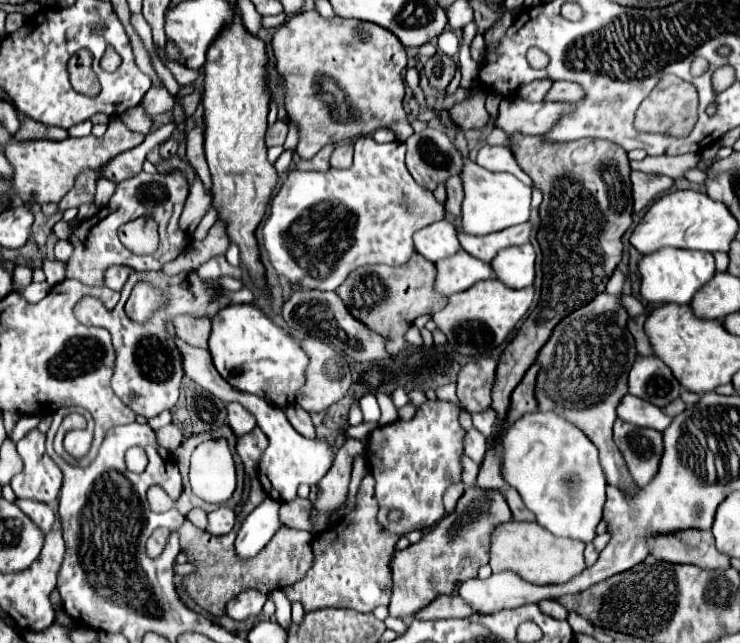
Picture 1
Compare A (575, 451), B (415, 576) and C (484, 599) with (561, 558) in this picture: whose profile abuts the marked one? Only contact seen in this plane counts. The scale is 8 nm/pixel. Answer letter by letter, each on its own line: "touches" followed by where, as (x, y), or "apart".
A: touches (558, 535)
B: touches (490, 537)
C: touches (529, 581)

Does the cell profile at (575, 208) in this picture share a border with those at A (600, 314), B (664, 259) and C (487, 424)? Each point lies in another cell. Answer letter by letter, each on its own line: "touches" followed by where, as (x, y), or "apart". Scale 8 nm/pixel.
A: touches (562, 319)
B: apart
C: touches (496, 418)

